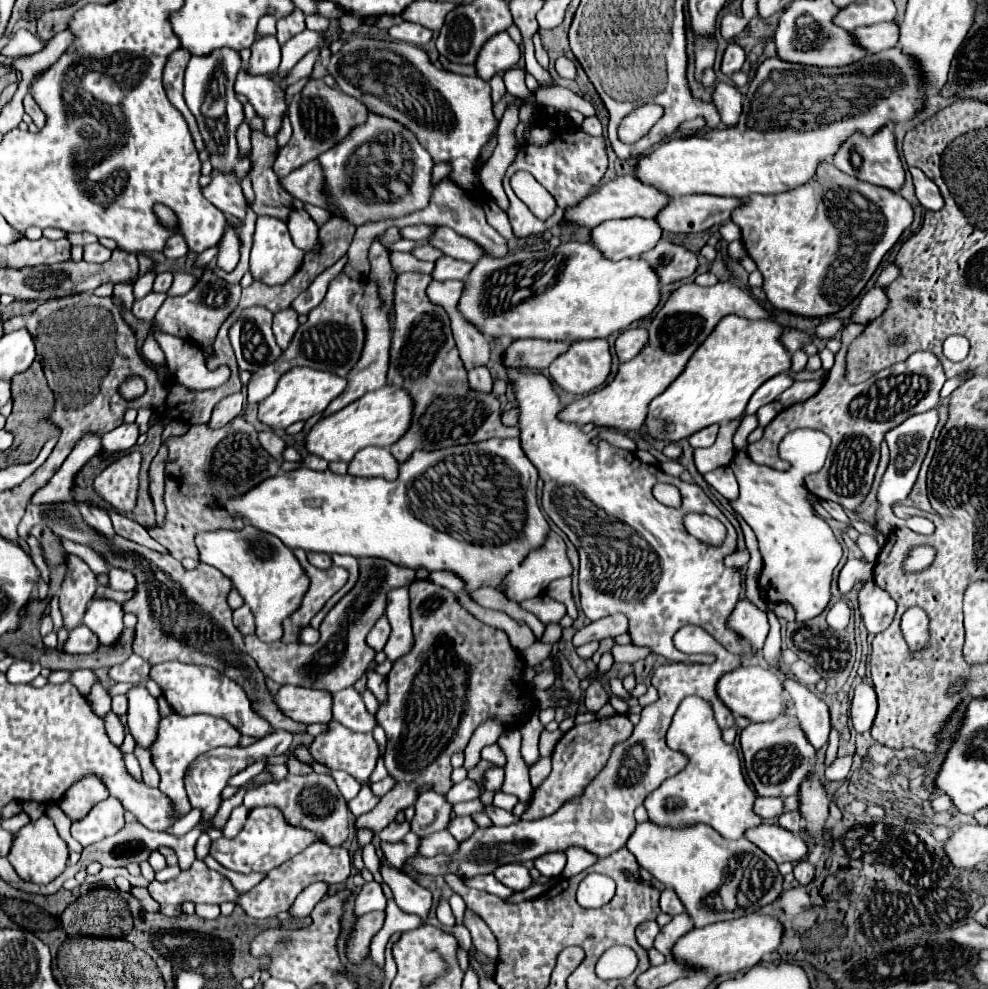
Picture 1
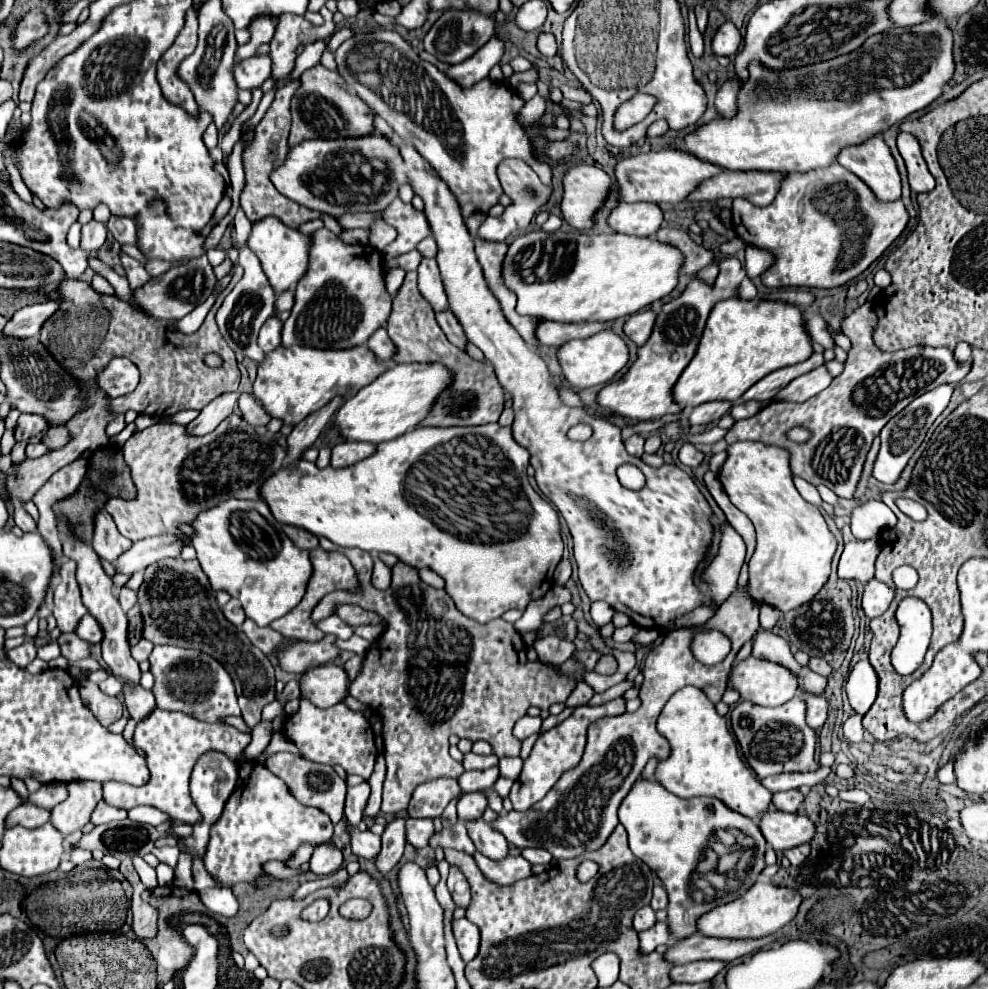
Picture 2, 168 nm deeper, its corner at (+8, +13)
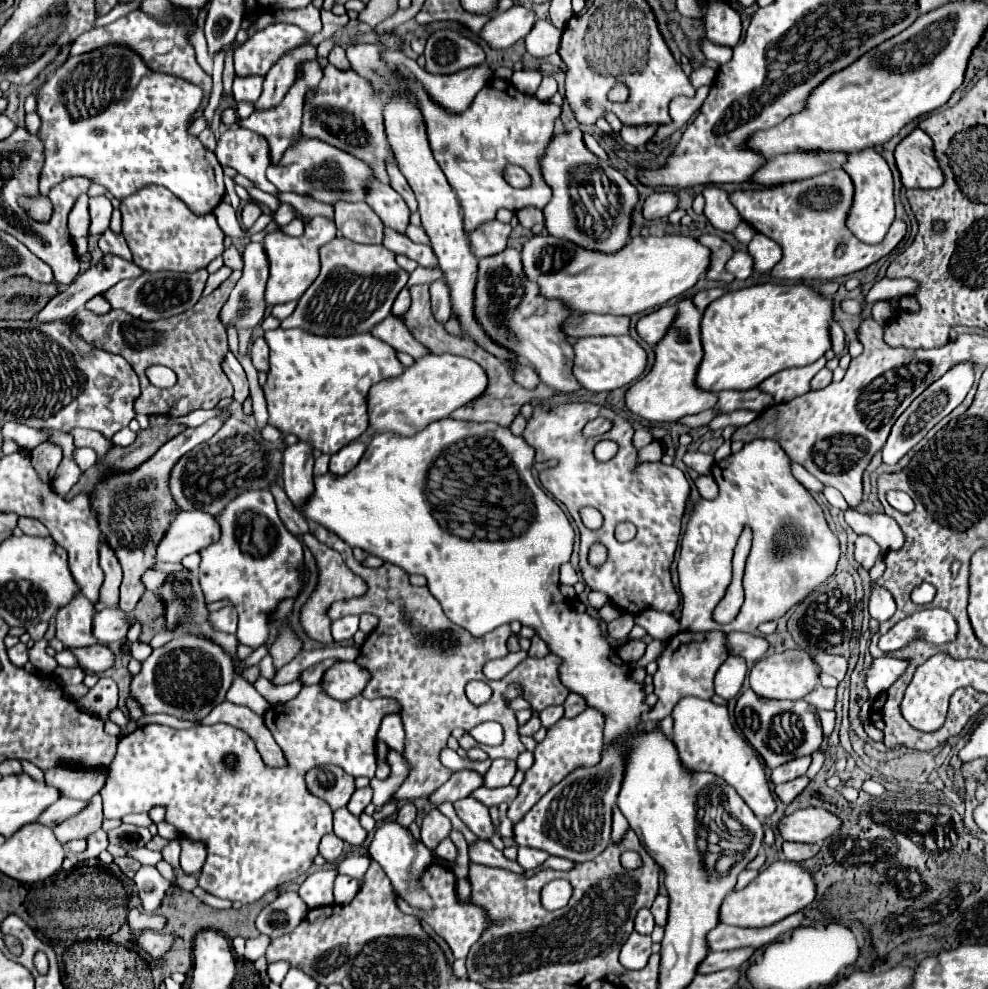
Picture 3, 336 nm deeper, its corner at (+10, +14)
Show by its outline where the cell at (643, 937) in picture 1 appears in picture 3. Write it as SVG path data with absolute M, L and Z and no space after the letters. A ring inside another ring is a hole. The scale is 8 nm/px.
M642 908L638 914L636 914L636 920L634 920L634 930L640 932L640 934L652 934L654 930L654 916L648 908Z

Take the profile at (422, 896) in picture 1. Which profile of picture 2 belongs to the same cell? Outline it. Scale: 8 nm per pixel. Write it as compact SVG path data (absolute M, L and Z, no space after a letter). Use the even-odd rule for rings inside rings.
M350 825L350 845L356 857L374 859L380 853L380 837L372 831L358 831Z

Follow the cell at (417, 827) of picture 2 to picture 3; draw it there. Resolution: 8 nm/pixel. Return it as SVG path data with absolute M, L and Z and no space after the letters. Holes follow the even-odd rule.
M432 810L424 816L422 828L420 828L420 838L430 850L434 850L450 832L452 832L450 818L446 818L440 810Z

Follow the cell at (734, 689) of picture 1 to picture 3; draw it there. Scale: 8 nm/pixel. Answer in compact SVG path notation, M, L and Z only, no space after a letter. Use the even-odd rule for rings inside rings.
M786 650L780 654L766 656L758 664L754 664L750 672L750 688L762 696L762 698L774 698L774 700L800 700L806 694L810 694L818 686L820 670L814 664L812 656L804 650Z

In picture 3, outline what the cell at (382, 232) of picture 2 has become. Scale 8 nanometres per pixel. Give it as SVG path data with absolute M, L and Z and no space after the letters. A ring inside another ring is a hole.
M336 202L334 222L344 238L358 244L382 244L382 222L366 202Z

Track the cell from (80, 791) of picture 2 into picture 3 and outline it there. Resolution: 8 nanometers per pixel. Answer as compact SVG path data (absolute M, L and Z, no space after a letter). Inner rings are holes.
M96 794L90 800L90 806L86 810L82 810L74 818L68 818L60 826L56 826L54 834L62 844L66 844L70 840L86 840L90 834L94 834L96 830L102 828L102 820L104 820L102 800L100 800L100 794Z

